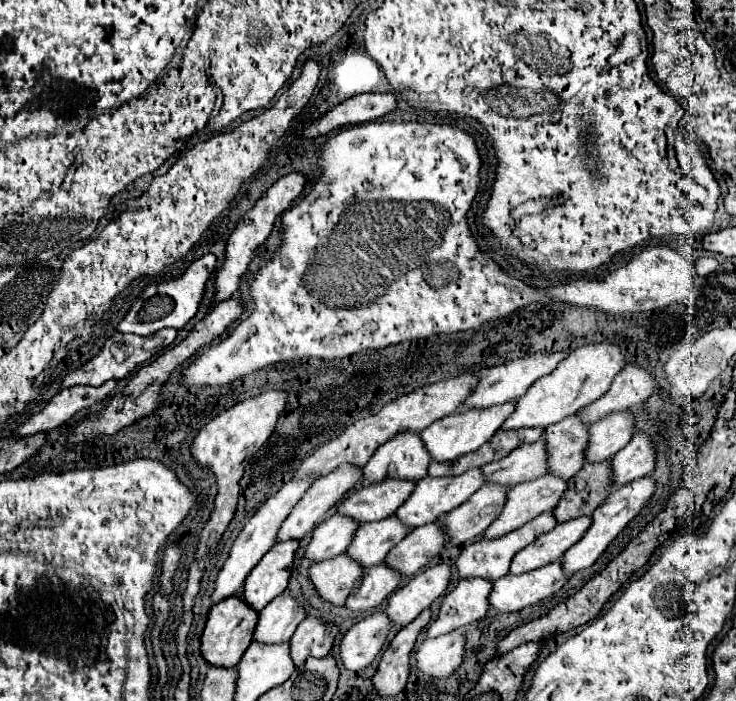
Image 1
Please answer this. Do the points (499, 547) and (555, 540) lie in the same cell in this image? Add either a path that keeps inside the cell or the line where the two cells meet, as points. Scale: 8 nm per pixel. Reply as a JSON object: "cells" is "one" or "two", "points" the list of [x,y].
{"cells":"two","points":[[509,572],[515,554],[518,554],[523,548],[530,546],[531,542],[537,540],[539,536],[553,530],[558,523]]}

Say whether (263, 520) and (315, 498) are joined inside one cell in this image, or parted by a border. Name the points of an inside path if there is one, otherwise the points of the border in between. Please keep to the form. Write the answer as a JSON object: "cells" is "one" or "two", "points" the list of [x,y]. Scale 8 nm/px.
{"cells":"two","points":[[278,541],[279,530],[283,522],[287,521],[291,510],[293,510],[297,502],[303,498],[307,490],[320,477]]}

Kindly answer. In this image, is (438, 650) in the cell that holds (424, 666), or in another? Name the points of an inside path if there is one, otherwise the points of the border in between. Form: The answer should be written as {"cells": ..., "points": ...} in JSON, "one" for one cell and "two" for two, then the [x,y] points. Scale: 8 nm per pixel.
{"cells":"one","points":[[431,658]]}

